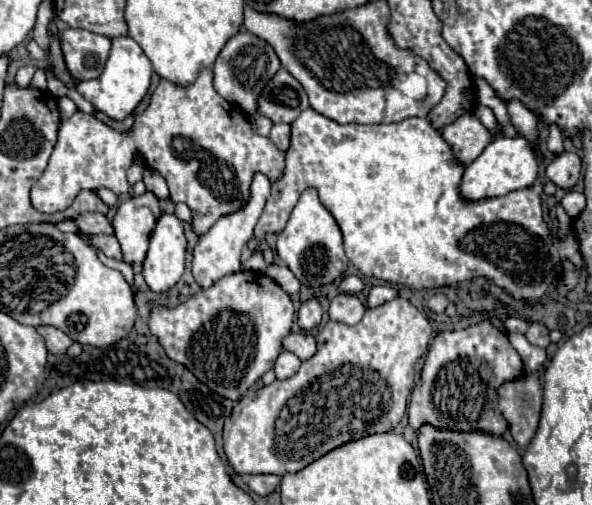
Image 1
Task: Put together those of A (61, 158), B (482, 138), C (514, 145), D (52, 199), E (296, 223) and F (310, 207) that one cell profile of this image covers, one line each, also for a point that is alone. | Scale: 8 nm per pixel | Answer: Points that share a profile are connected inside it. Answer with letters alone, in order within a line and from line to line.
A D
B
C
E F

